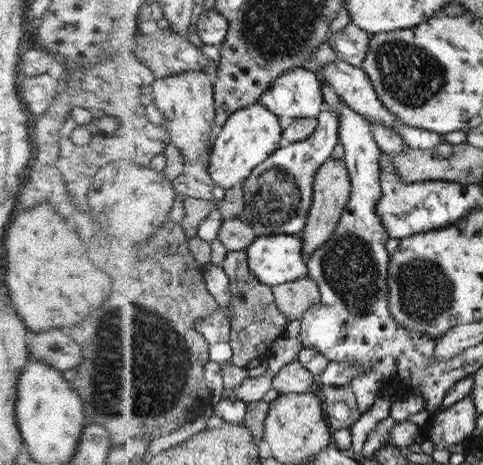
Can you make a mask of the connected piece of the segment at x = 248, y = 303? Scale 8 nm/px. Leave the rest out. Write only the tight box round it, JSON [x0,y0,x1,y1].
[224,251,290,368]

